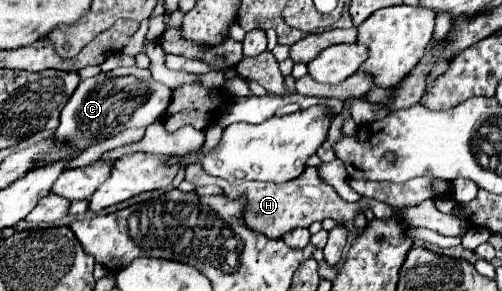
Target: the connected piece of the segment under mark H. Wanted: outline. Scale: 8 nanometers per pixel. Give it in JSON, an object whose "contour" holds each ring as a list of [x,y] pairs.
{"contour":[[[308,166],[298,178],[284,182],[284,184],[274,184],[274,182],[250,182],[250,184],[240,184],[240,186],[222,184],[222,190],[224,190],[226,198],[234,198],[234,200],[244,198],[246,200],[242,222],[248,228],[252,228],[254,232],[260,232],[268,238],[280,238],[282,234],[286,234],[298,226],[308,228],[312,222],[322,222],[324,218],[334,218],[340,224],[346,224],[346,222],[354,220],[354,216],[358,212],[364,212],[366,208],[370,208],[376,218],[396,216],[396,212],[398,212],[398,208],[390,208],[388,204],[382,204],[374,198],[366,198],[366,200],[362,198],[360,202],[354,202],[354,204],[344,202],[336,194],[336,190],[320,178],[318,168],[314,168],[314,166]]]}

